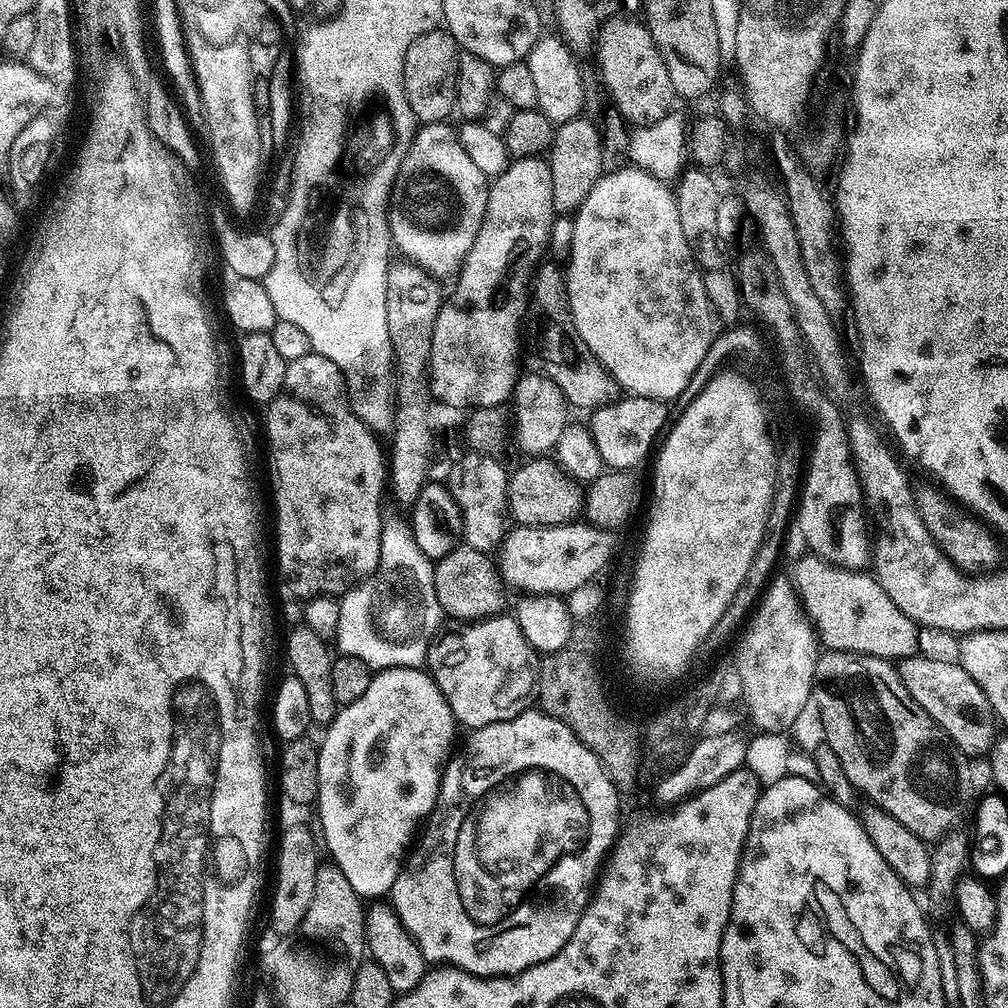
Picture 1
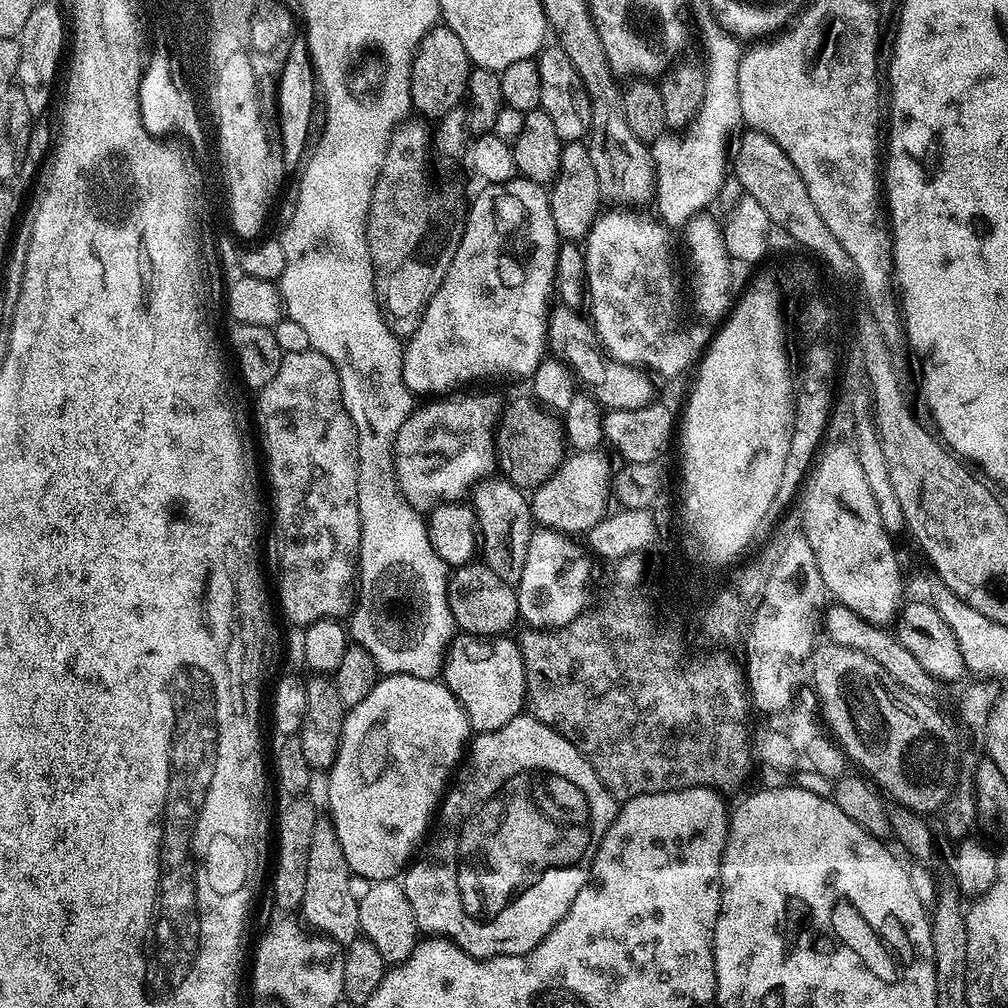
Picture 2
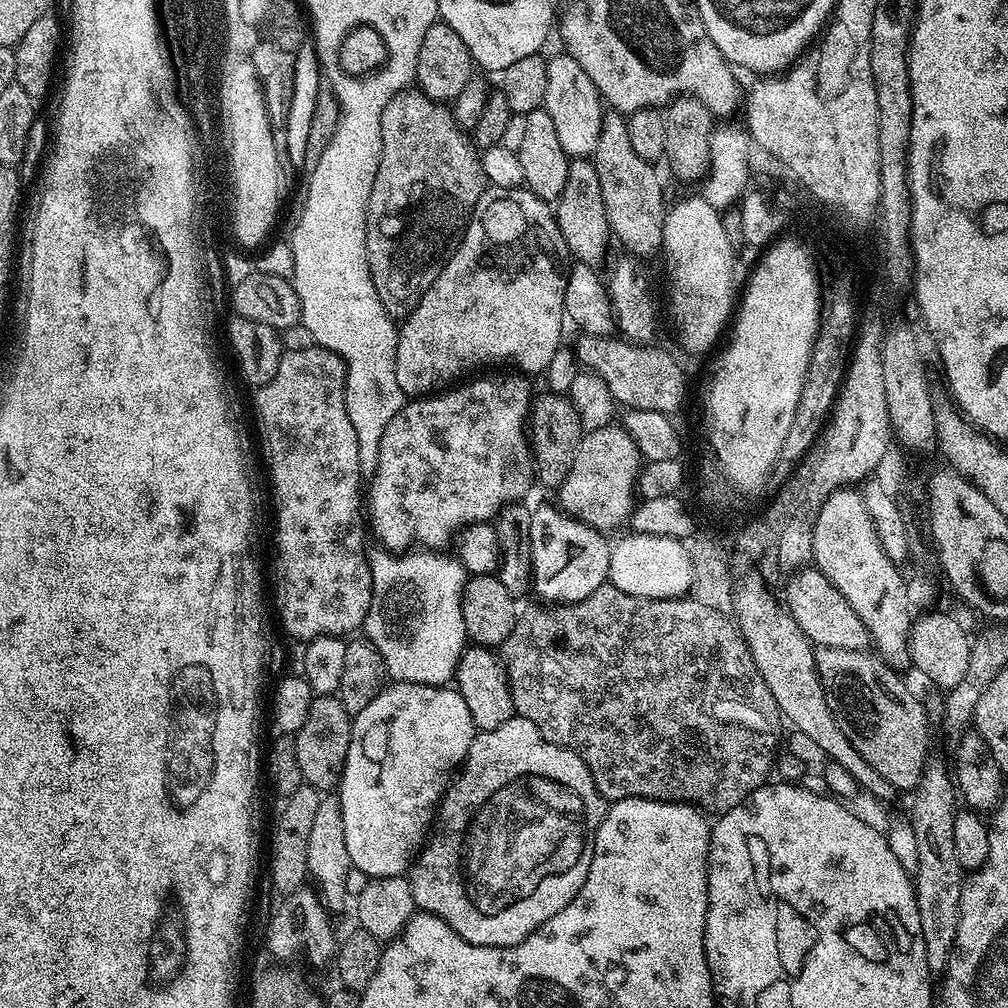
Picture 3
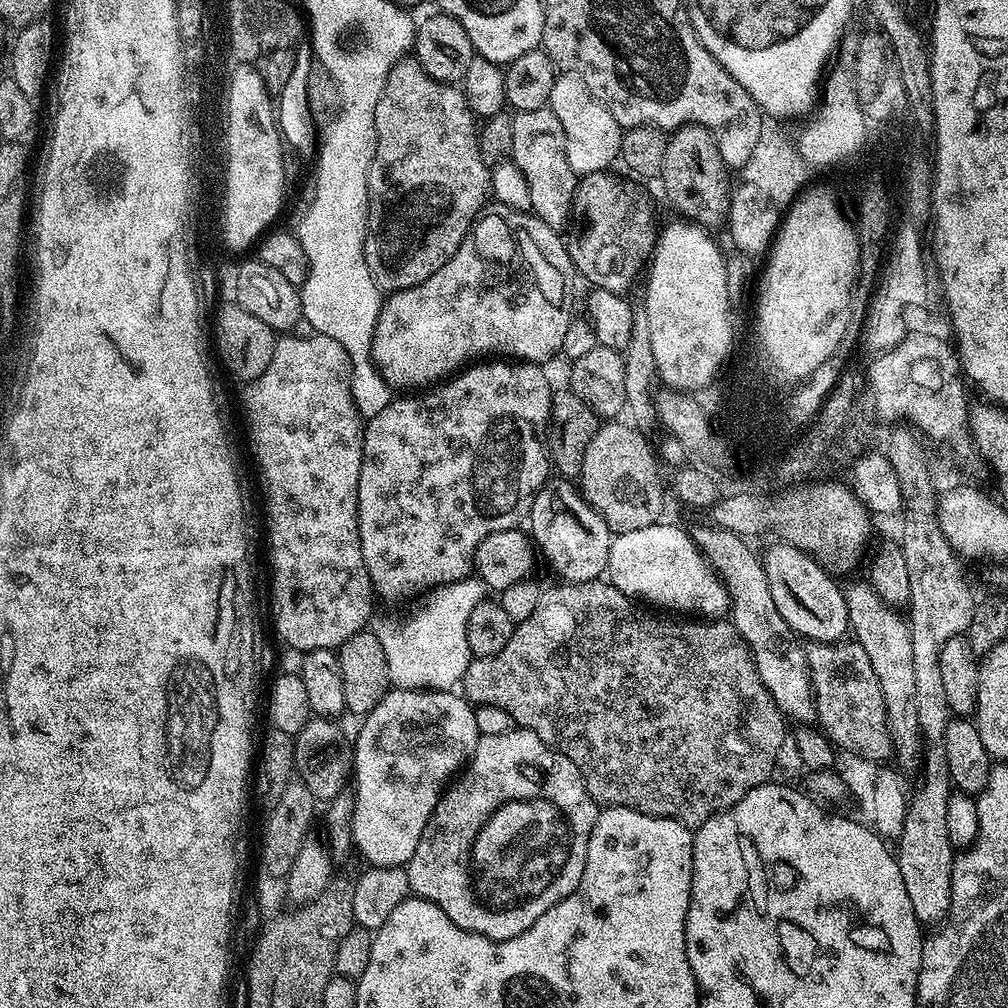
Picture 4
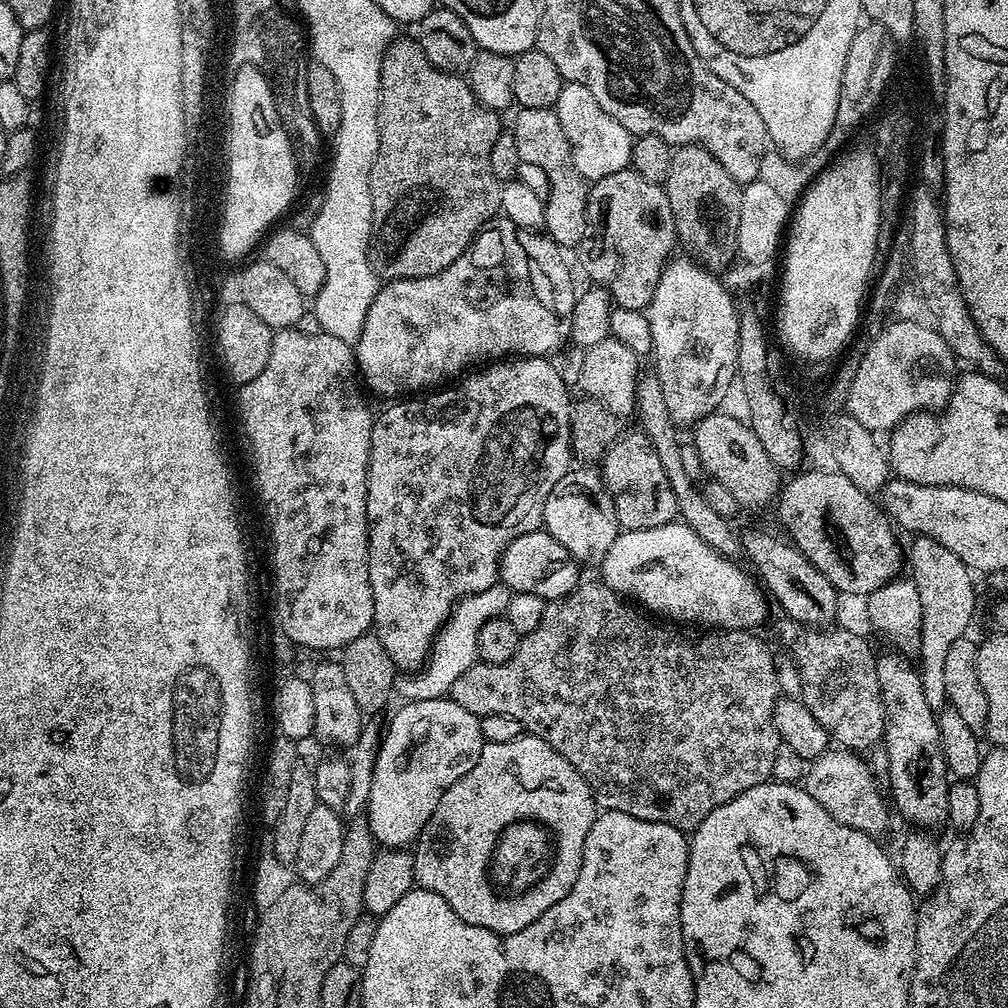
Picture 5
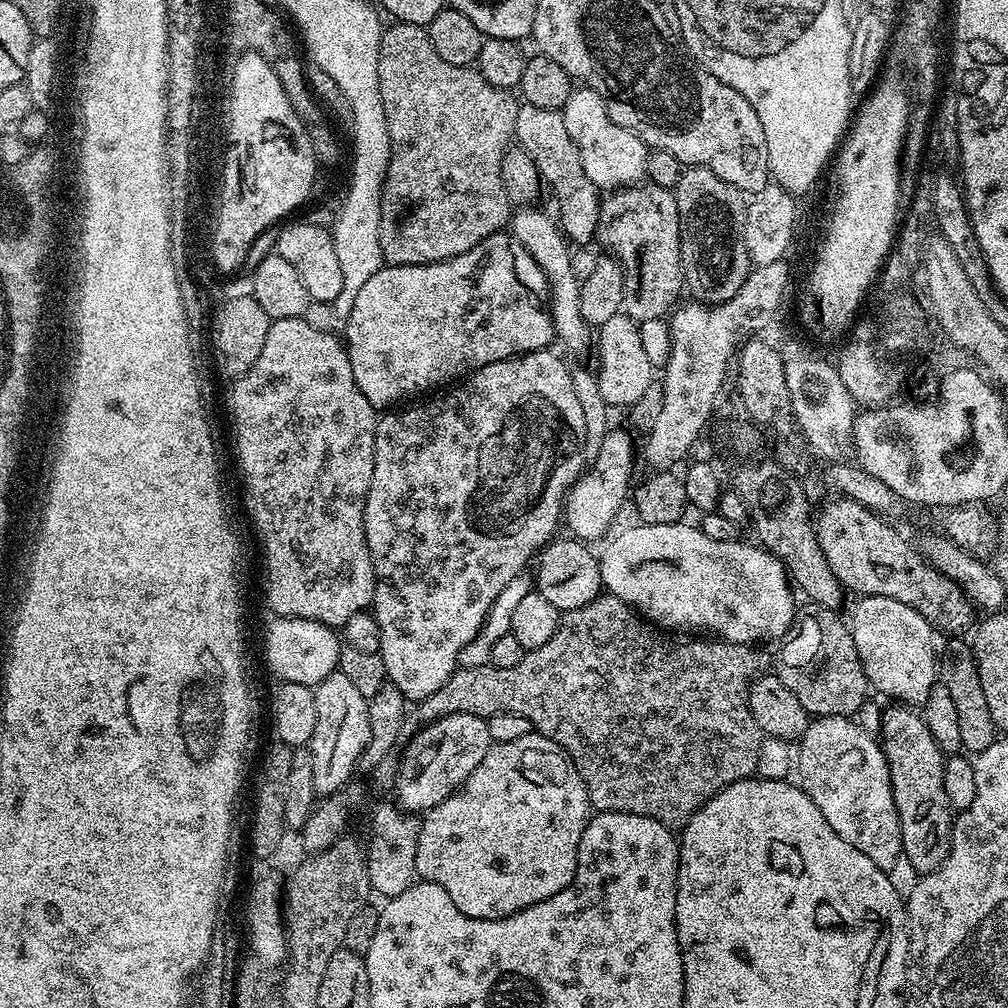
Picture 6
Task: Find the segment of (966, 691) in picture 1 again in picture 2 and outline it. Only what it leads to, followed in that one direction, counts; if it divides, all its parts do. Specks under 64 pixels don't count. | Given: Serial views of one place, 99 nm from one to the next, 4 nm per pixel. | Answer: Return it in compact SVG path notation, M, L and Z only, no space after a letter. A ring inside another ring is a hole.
M836 602L823 613L823 627L825 629L828 627L827 639L833 644L841 644L847 648L864 652L867 656L873 656L880 663L881 673L889 681L892 679L894 683L901 684L906 691L920 696L916 698L932 698L928 696L935 694L936 685L938 685L937 678L926 671L922 662L918 662L918 658L914 658L914 654L910 654L910 650L906 650L906 646L902 646L899 638L889 629L888 633L884 628L875 628L874 625L867 624L862 617L855 616L852 612L855 611L851 607Z

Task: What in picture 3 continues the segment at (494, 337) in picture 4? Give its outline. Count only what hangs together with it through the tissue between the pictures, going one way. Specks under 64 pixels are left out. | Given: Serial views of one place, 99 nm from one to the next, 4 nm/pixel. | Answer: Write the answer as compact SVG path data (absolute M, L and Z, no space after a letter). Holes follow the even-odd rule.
M492 186L480 195L458 250L454 250L442 274L428 287L426 294L422 294L415 308L403 317L399 325L396 373L398 386L402 386L405 397L423 398L459 381L463 372L472 372L487 364L513 364L516 367L513 369L524 374L547 373L550 358L554 358L562 346L560 335L564 332L564 324L566 328L565 233L561 221L559 224L548 208L551 208L549 201L538 199L529 188L523 186Z

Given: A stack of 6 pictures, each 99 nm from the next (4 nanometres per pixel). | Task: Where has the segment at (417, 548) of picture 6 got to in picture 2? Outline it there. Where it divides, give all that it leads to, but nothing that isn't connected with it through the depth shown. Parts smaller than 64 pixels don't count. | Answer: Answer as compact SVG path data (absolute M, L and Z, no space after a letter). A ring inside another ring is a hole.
M464 394L421 403L424 405L408 415L396 435L396 476L409 497L425 496L428 502L456 502L477 480L493 475L497 467L494 433L502 400L496 396L460 395Z

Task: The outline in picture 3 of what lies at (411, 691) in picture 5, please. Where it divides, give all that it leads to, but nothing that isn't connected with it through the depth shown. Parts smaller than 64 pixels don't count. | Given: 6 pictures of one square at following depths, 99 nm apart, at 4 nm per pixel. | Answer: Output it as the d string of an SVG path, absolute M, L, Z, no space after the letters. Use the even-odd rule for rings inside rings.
M379 550L367 557L366 560L366 572L370 577L370 595L366 600L366 607L368 613L364 619L364 626L362 629L363 635L369 640L372 645L378 650L378 654L382 654L382 662L386 666L389 677L393 681L401 684L434 684L437 686L444 686L449 683L455 677L456 667L460 661L460 656L464 653L466 647L466 641L468 640L468 631L464 625L464 619L462 618L462 594L464 593L464 584L468 581L469 573L466 569L460 565L459 559L453 558L452 560L448 554L441 554L436 550L408 550L403 554L393 554L388 550Z

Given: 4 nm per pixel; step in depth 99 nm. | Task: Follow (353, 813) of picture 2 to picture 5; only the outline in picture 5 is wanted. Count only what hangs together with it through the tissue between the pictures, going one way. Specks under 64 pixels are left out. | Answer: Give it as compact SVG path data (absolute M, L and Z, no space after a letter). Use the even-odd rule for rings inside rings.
M450 698L409 700L401 705L389 718L388 725L382 728L366 805L368 828L380 846L408 846L419 840L420 831L426 822L430 822L430 814L434 814L442 794L446 794L446 790L450 790L450 786L454 786L454 782L458 782L458 778L465 776L474 762L478 762L478 754L486 743L480 729L480 717L470 714L470 710L462 710L462 706Z

